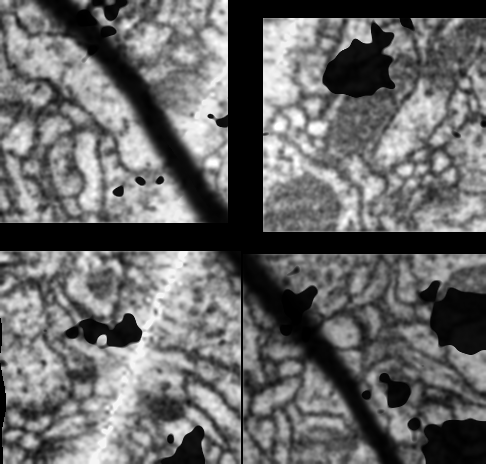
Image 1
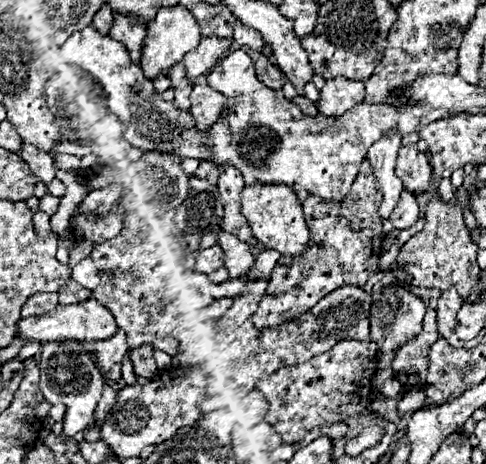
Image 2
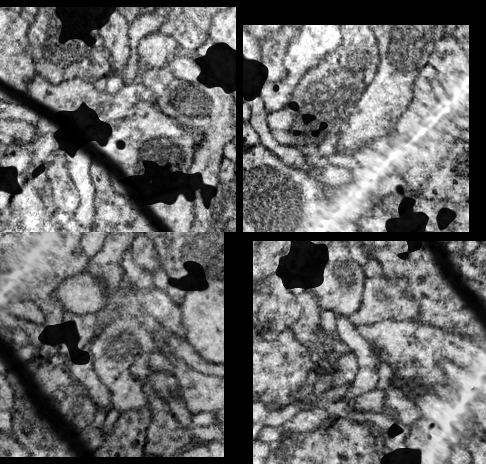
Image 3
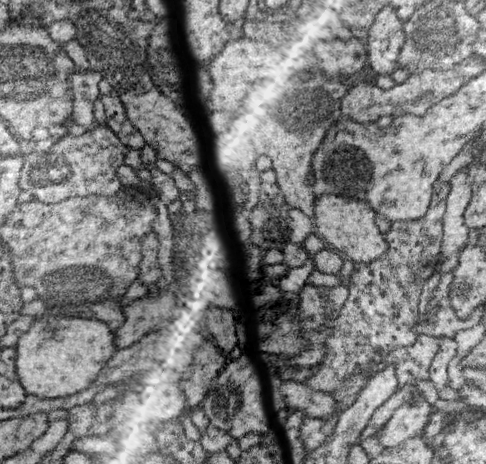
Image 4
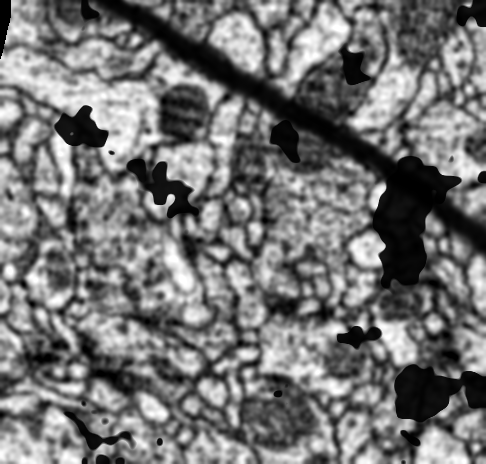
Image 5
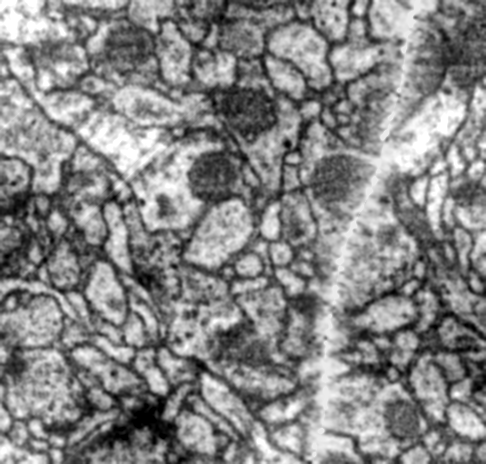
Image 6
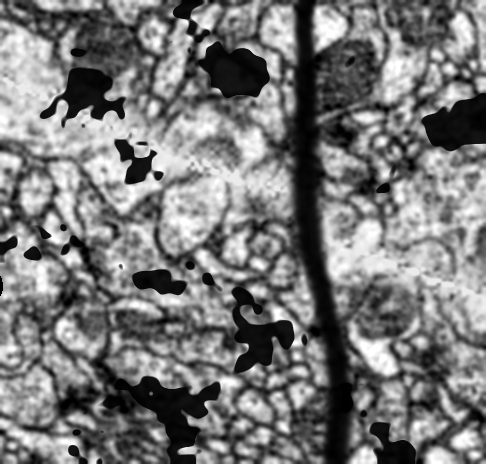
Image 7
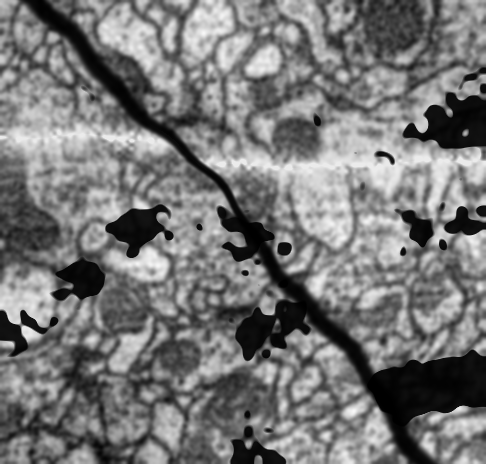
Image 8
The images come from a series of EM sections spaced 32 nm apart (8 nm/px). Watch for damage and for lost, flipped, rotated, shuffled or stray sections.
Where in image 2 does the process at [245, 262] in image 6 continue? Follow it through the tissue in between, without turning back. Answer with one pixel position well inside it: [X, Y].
[238, 254]

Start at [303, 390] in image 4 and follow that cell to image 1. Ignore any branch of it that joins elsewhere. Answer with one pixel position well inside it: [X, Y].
[262, 404]

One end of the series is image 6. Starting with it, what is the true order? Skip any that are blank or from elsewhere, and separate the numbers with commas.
6, 4, 1, 3, 5, 8, 7, 2

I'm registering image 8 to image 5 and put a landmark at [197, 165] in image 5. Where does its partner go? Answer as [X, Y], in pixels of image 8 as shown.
[306, 198]

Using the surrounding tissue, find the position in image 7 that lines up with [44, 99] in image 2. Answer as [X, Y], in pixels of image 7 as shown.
[387, 50]

